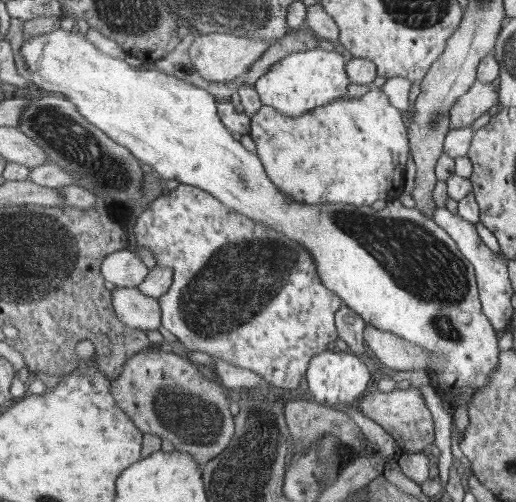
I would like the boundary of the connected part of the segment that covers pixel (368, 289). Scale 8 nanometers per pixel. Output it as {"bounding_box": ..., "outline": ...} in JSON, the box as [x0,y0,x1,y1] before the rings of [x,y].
{"bounding_box":[20,28,500,411],"outline":[[[58,28],[55,32],[44,33],[44,35],[38,35],[30,41],[25,41],[20,47],[20,55],[26,63],[27,70],[34,84],[34,90],[46,91],[46,92],[58,92],[66,94],[70,100],[75,102],[76,108],[84,118],[91,121],[96,127],[104,130],[104,133],[108,134],[110,139],[114,139],[118,145],[124,145],[126,149],[130,149],[136,157],[140,157],[142,163],[148,163],[155,173],[158,173],[164,180],[175,179],[180,184],[192,185],[194,187],[200,187],[204,191],[208,191],[220,199],[224,205],[232,207],[234,211],[254,219],[257,223],[262,223],[280,233],[284,233],[288,238],[292,238],[294,241],[302,243],[314,257],[316,257],[316,271],[320,273],[320,279],[324,281],[324,285],[332,291],[336,291],[339,297],[342,298],[343,303],[349,306],[354,312],[357,312],[367,326],[373,326],[384,332],[391,332],[411,343],[420,345],[428,351],[433,353],[444,353],[446,355],[445,365],[443,368],[430,370],[431,384],[435,386],[439,394],[446,394],[452,397],[451,407],[456,411],[459,408],[468,406],[472,401],[472,398],[478,391],[482,391],[484,387],[490,385],[490,381],[493,374],[499,369],[500,366],[500,347],[498,347],[498,339],[500,334],[497,332],[494,326],[491,325],[491,319],[483,313],[483,306],[481,305],[481,298],[479,294],[479,282],[476,278],[475,266],[470,263],[470,260],[460,251],[455,238],[451,236],[443,228],[438,225],[434,218],[428,217],[427,214],[422,213],[416,209],[413,204],[404,205],[400,199],[390,200],[386,203],[386,208],[380,211],[372,209],[371,206],[355,206],[348,204],[305,204],[294,200],[290,196],[286,196],[275,182],[271,180],[271,177],[267,174],[267,170],[264,167],[263,161],[260,159],[258,153],[252,153],[252,149],[244,147],[241,140],[236,139],[228,130],[222,121],[220,121],[220,115],[218,115],[218,102],[216,102],[217,96],[214,95],[214,91],[202,89],[200,86],[192,85],[173,76],[172,74],[164,73],[160,71],[158,67],[153,64],[148,68],[144,67],[132,67],[128,65],[126,61],[116,59],[106,53],[99,51],[88,39],[86,35],[82,35],[79,32],[72,33],[64,31],[64,29]]]}

